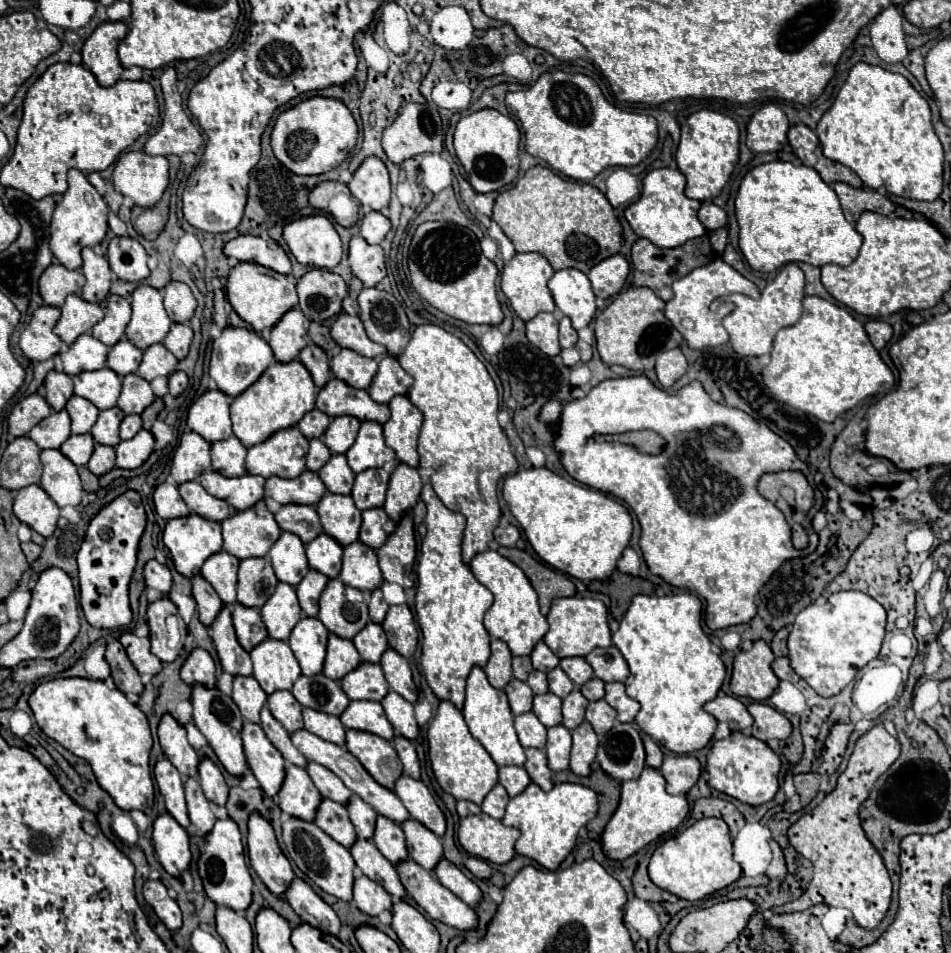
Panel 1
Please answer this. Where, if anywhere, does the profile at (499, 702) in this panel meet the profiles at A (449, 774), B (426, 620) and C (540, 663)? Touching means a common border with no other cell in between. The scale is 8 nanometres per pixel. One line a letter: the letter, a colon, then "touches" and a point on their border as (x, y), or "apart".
A: touches (477, 739)
B: touches (465, 682)
C: apart

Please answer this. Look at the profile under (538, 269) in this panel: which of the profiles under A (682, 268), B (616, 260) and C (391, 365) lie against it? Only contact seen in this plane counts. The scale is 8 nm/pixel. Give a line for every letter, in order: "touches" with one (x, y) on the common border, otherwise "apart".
A: apart
B: apart
C: apart

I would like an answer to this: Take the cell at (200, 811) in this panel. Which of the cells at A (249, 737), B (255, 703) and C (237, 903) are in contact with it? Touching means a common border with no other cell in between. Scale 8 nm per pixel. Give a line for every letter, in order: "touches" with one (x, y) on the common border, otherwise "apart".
A: apart
B: apart
C: touches (211, 829)

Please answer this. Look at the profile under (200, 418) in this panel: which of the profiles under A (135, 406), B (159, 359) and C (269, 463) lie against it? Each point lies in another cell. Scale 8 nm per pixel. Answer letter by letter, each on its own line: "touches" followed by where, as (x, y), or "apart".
A: apart
B: apart
C: apart

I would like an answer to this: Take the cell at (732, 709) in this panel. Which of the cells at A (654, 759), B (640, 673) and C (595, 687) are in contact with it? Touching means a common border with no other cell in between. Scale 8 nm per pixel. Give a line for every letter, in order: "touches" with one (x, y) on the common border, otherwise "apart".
A: apart
B: touches (709, 712)
C: apart

